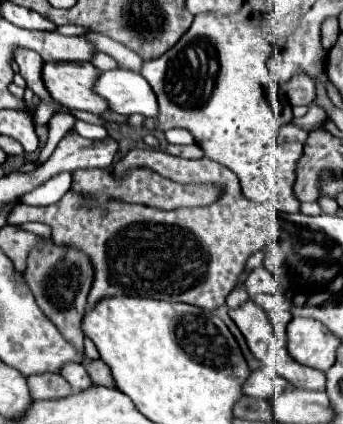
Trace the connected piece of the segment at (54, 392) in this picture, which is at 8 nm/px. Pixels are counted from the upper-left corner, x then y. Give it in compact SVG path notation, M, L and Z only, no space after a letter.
M31 375L27 383L33 399L63 399L71 395L71 385L61 375Z

